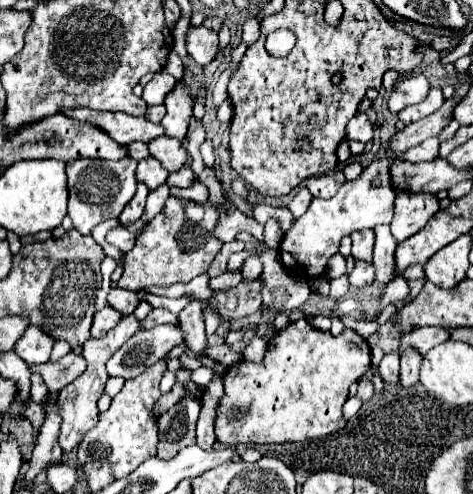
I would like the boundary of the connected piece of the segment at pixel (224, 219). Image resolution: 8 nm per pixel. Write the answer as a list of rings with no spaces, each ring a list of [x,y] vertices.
[[[229,199],[223,205],[215,205],[215,209],[219,209],[219,221],[215,225],[215,237],[221,243],[233,241],[237,237],[237,233],[247,231],[251,235],[255,235],[257,239],[263,239],[263,225],[259,225],[255,219],[243,215]]]

